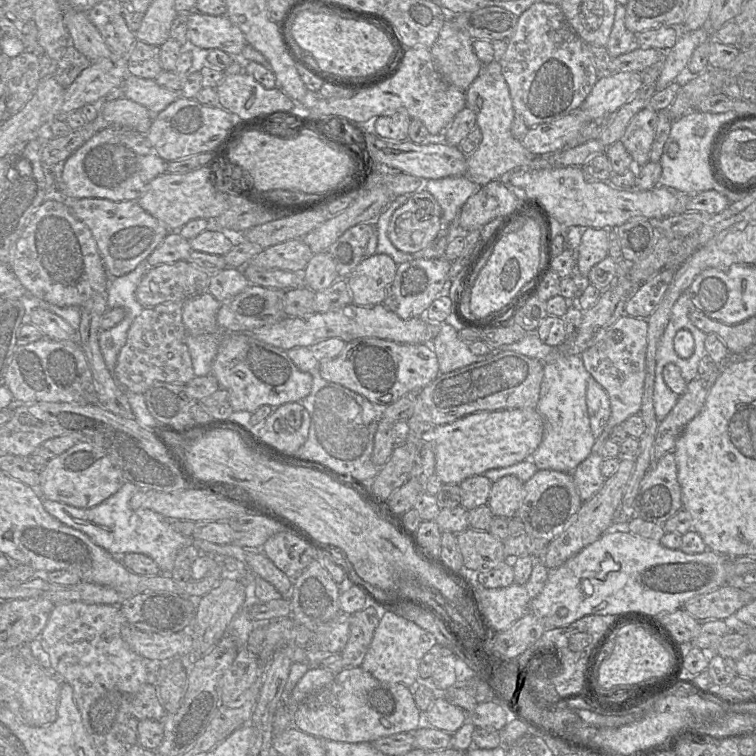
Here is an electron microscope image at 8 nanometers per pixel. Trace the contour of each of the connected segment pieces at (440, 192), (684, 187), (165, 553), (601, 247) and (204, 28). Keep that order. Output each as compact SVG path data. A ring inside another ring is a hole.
M449 176L425 180L423 190L432 194L440 205L443 228L451 225L458 218L462 206L480 187L468 176Z
M730 110L725 113L709 112L688 112L680 118L673 120L669 138L664 146L663 154L660 159L662 174L659 179L659 185L668 189L674 189L683 195L691 195L707 190L715 190L730 202L738 200L728 190L717 184L708 167L707 154L711 139L718 128L745 113L736 113ZM676 143L679 151L676 158L670 158L668 155L671 144Z
M125 482L108 499L92 508L76 508L64 503L42 498L46 512L63 524L86 534L95 544L114 556L140 553L149 556L158 565L160 574L171 574L177 554L186 547L195 546L196 540L174 530L171 521L150 509L130 508L130 499L141 489Z
M587 227L577 249L578 279L587 279L590 269L609 254L608 229Z
M197 11L189 13L187 39L199 48L220 49L230 55L241 54L247 45L242 31L226 15L213 16Z

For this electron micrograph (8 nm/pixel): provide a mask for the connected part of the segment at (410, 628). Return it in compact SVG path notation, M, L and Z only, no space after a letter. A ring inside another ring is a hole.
M385 609L381 612L380 622L374 631L361 668L380 681L404 684L414 688L419 681L420 662L436 644L436 638L432 633L393 611Z

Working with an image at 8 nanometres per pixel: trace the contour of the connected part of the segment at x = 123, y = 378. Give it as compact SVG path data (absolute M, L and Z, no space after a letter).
M165 302L144 308L131 324L125 345L119 351L113 376L126 390L144 394L154 382L187 384L194 376L192 359L182 321L182 303Z

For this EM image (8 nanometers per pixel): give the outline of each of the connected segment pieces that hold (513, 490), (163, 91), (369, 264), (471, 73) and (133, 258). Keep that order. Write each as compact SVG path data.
M514 475L504 476L493 483L487 505L495 517L511 519L515 516L525 497L524 484Z
M131 74L123 82L122 89L123 98L128 98L148 109L151 121L181 96L180 92L159 86L153 79L140 78Z
M375 253L364 257L347 277L352 302L358 306L383 303L394 280L397 266L392 257L386 254Z
M448 15L436 41L430 47L438 72L461 91L466 91L482 71L482 64L473 50L472 41L456 27Z
M103 198L64 199L72 214L91 231L110 278L134 270L154 251L169 233L137 200L114 202Z

